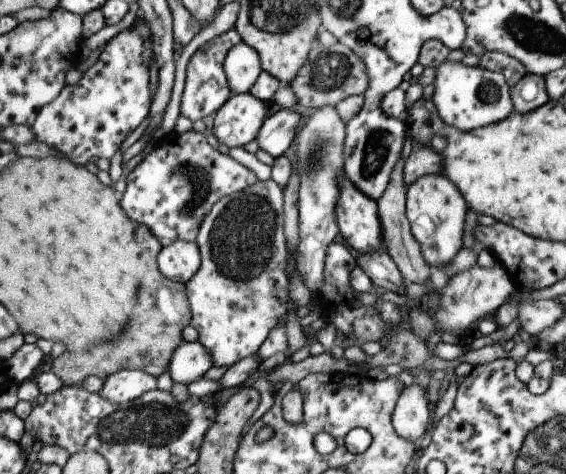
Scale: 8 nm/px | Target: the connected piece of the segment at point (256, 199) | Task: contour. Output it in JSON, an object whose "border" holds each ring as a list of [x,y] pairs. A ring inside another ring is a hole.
{"border":[[[255,180],[240,192],[220,197],[202,219],[194,239],[200,253],[200,266],[185,283],[190,309],[190,324],[198,333],[198,342],[211,356],[212,365],[233,365],[255,354],[269,331],[286,313],[288,303],[288,255],[283,225],[282,189],[273,180]]]}

